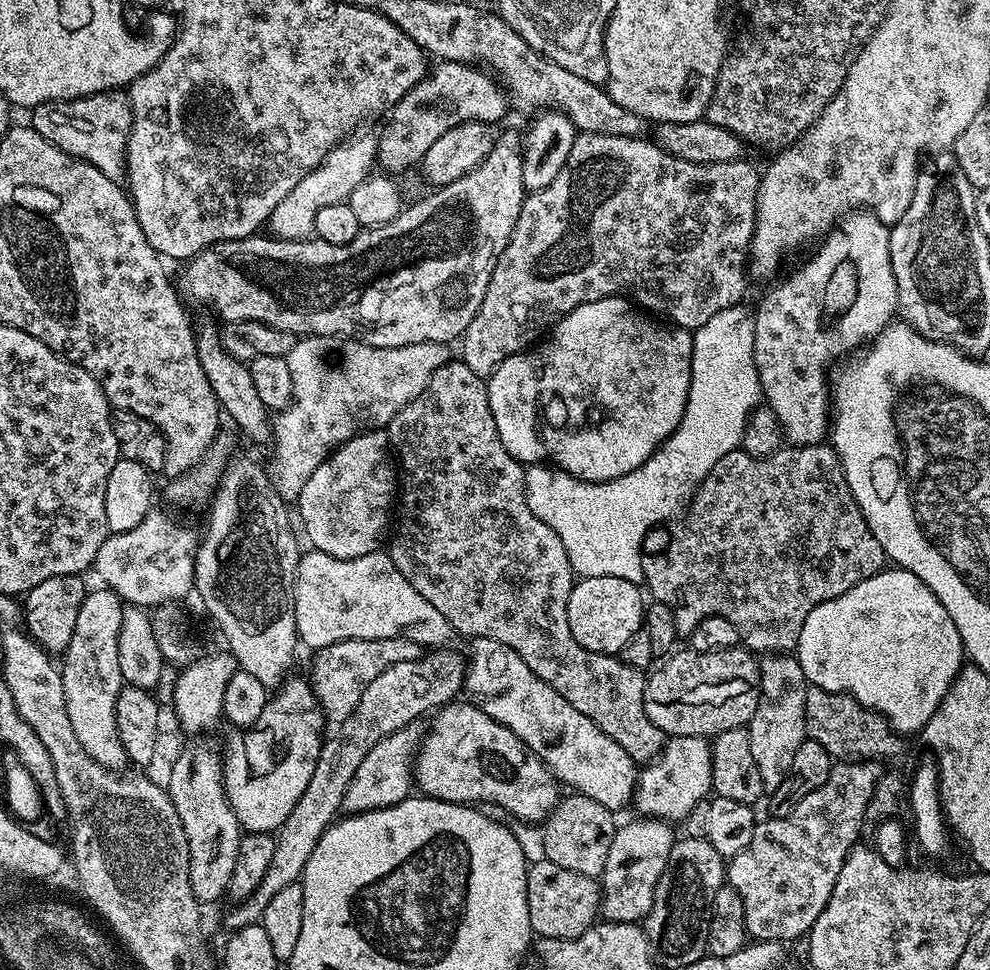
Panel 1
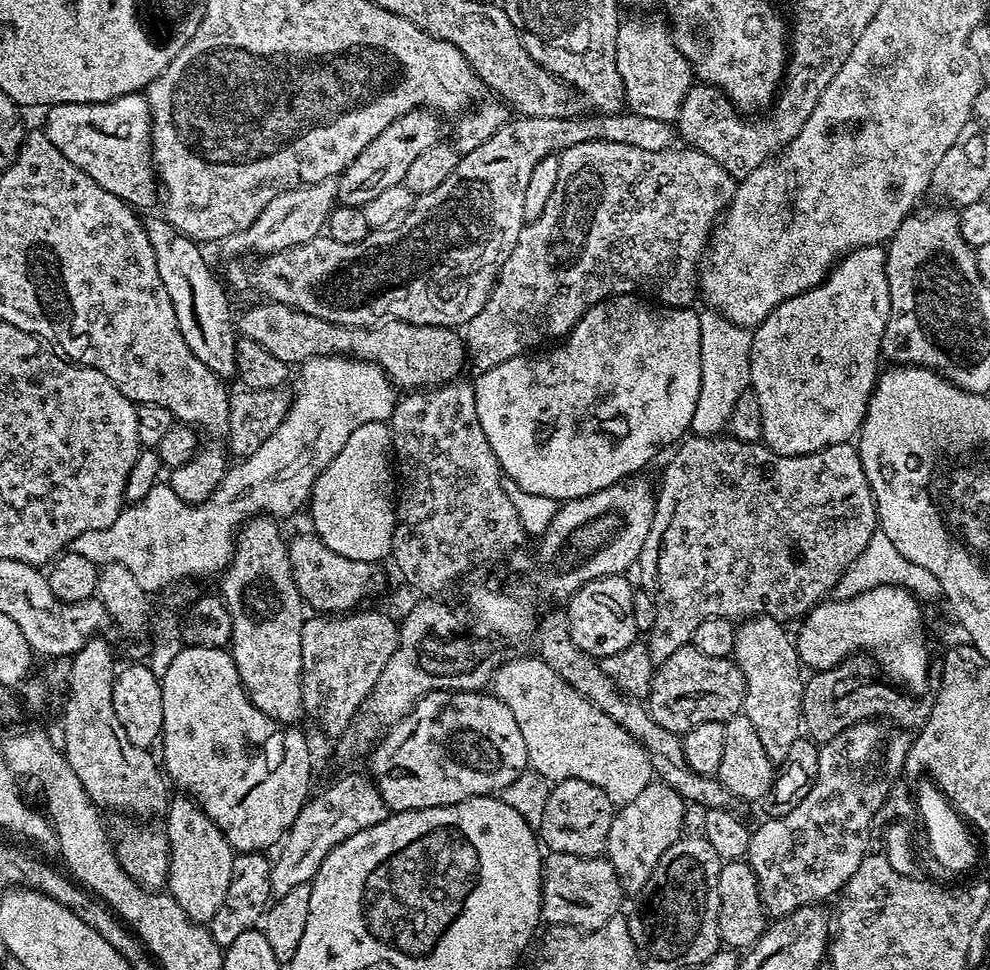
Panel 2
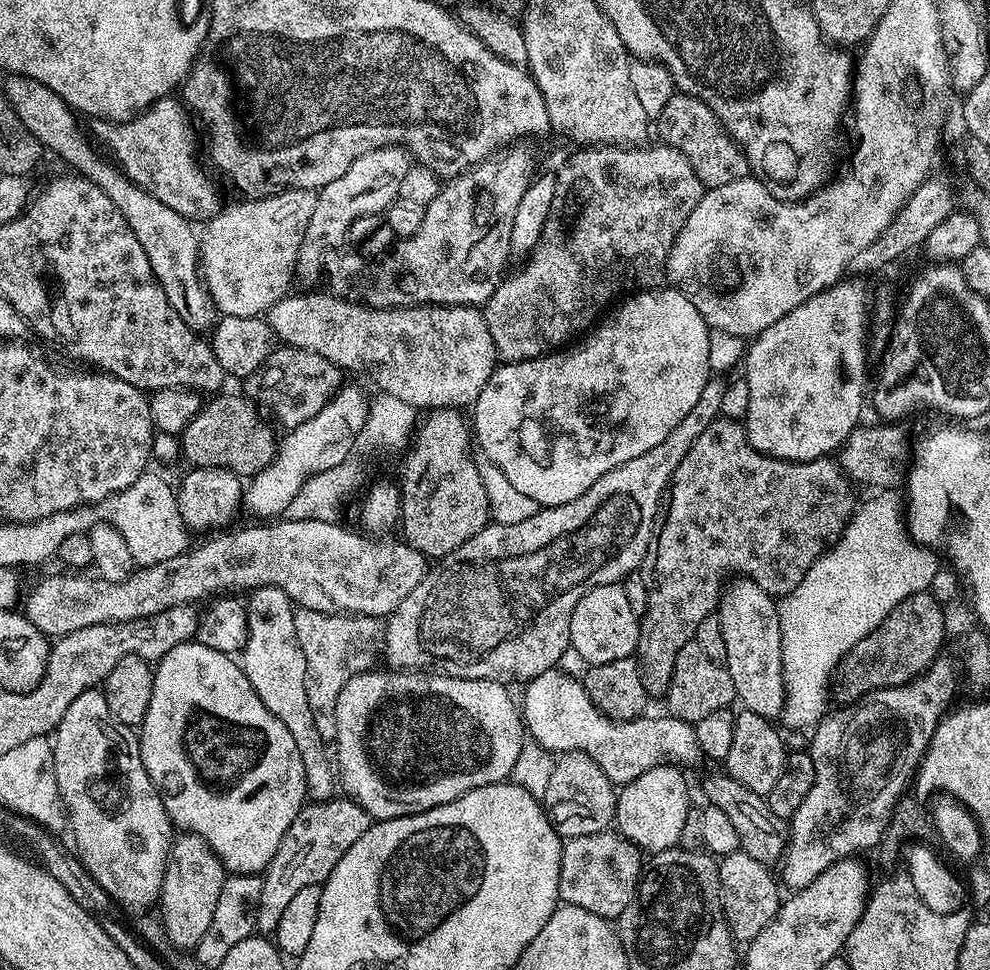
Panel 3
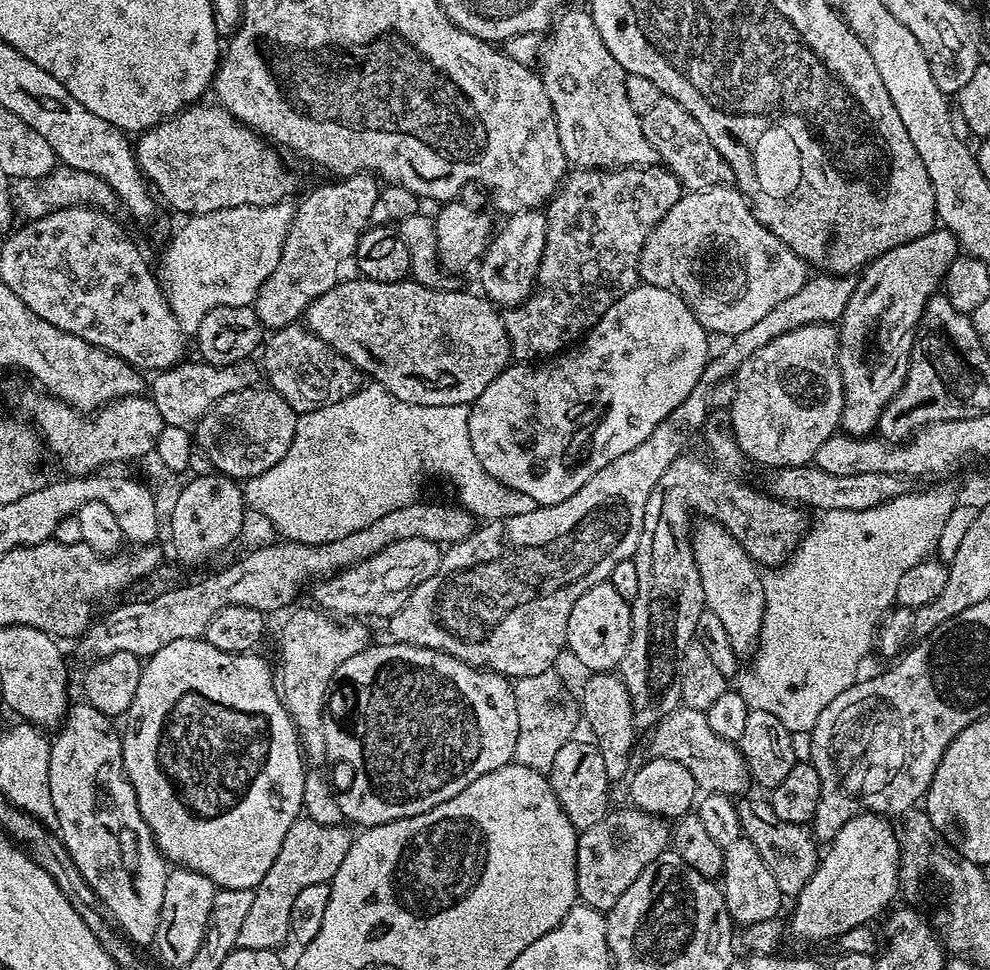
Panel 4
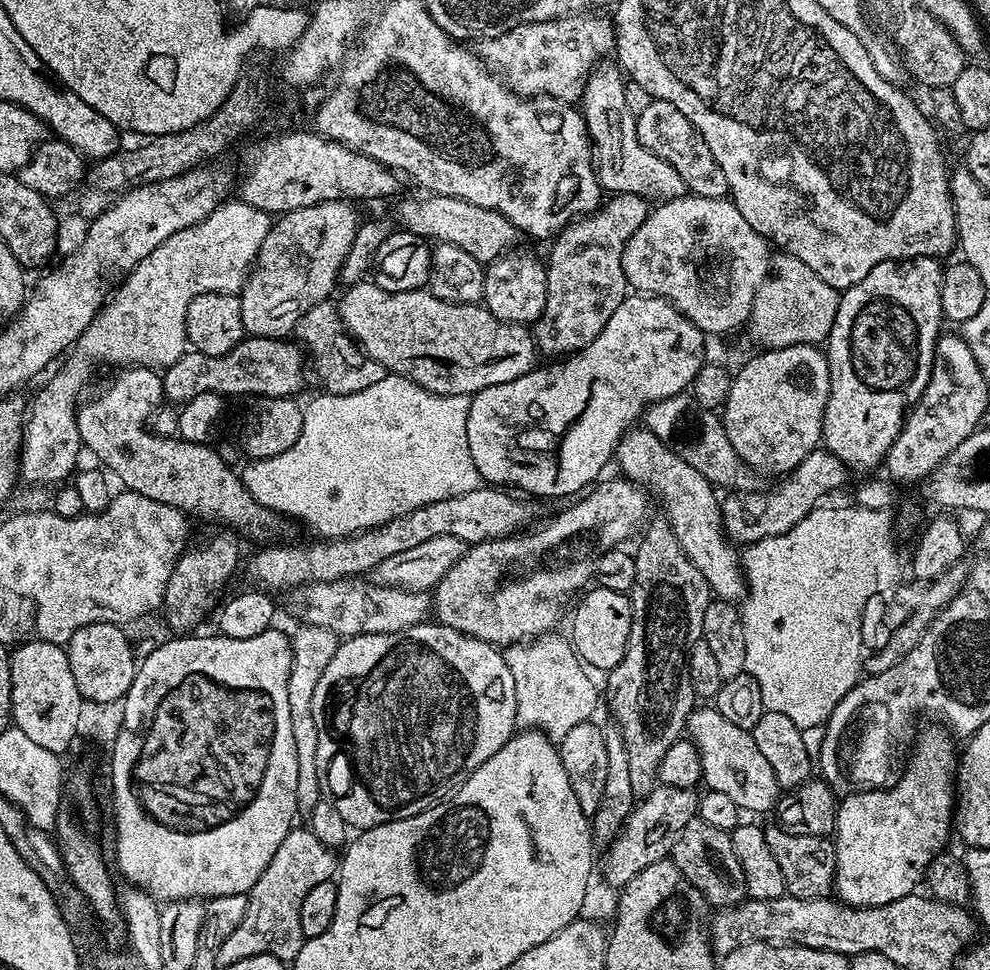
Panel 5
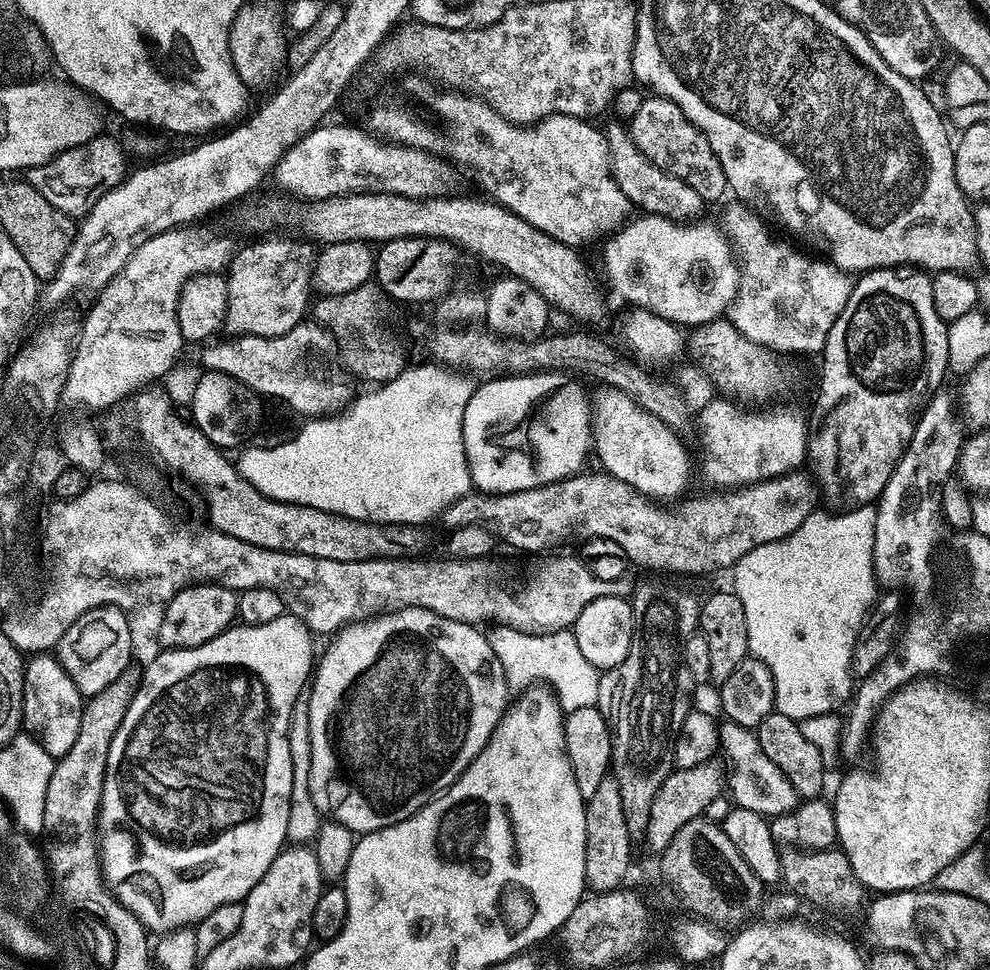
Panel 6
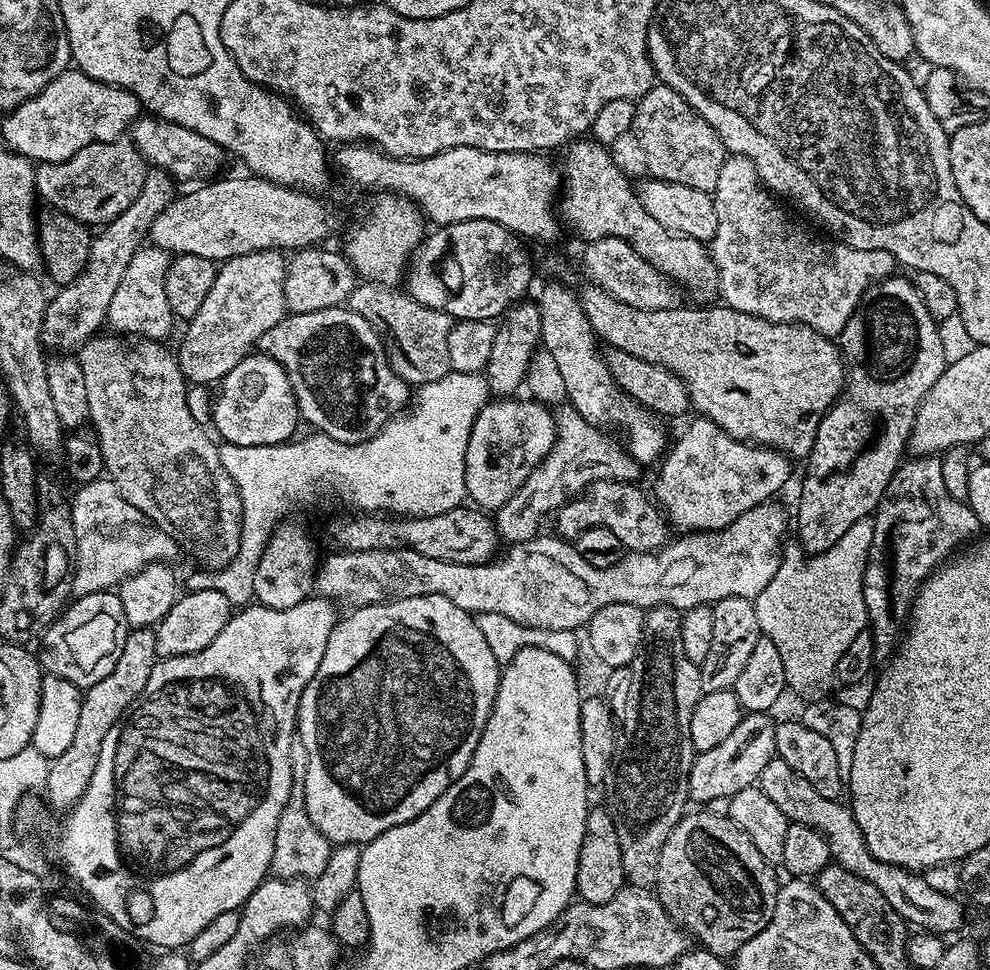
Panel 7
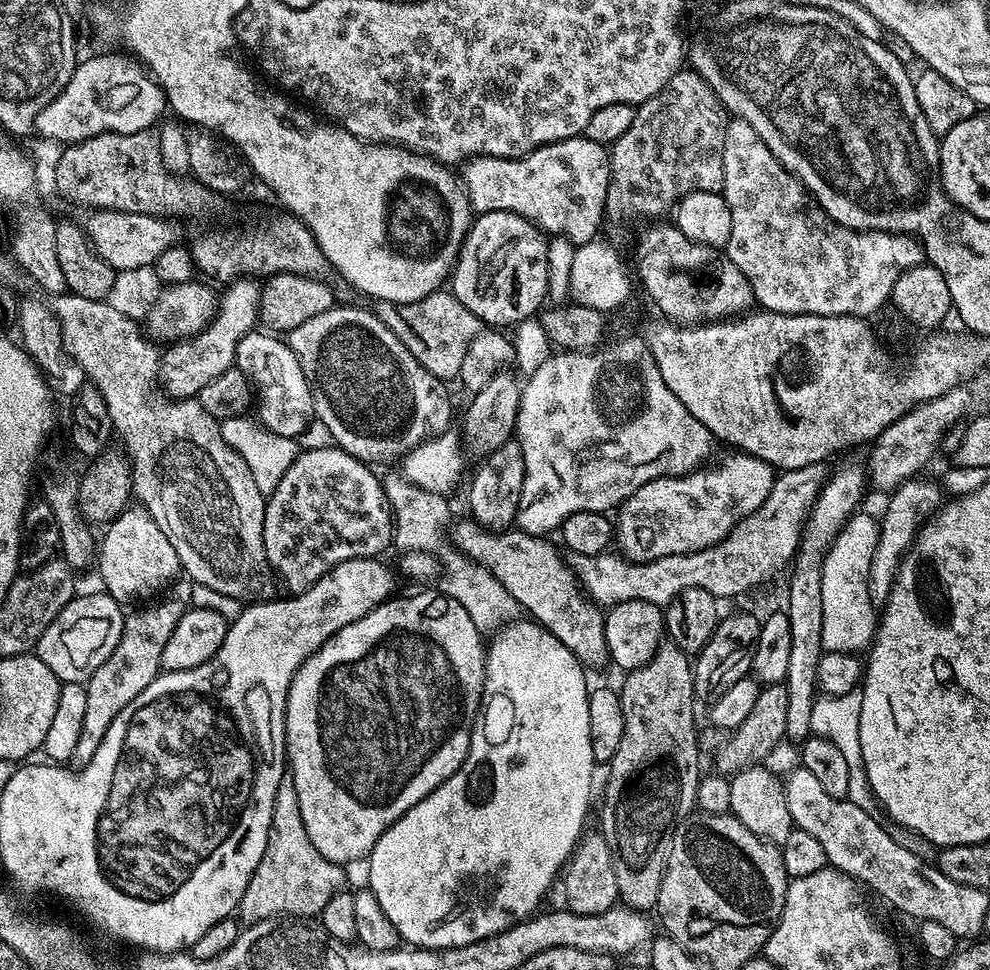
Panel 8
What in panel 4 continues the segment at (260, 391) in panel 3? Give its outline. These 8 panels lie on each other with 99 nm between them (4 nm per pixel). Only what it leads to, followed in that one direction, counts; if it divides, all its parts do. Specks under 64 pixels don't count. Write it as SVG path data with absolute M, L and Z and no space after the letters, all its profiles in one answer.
M298 322L287 324L269 336L270 340L267 339L262 348L265 379L297 413L312 412L344 401L363 385L364 376L360 369L328 343L322 343L305 325Z

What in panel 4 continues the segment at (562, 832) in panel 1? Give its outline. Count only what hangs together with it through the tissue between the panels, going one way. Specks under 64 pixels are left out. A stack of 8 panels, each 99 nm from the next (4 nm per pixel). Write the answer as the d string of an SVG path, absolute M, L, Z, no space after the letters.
M571 738L565 742L555 755L553 766L546 775L566 818L570 818L570 822L577 830L602 822L602 818L610 810L608 804L610 781L606 774L606 766L602 763L602 754L591 739Z

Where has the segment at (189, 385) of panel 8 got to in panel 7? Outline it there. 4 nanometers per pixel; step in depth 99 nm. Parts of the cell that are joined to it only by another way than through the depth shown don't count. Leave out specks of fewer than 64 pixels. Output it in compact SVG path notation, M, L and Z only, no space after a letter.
M279 251L271 252L251 252L235 256L223 261L217 267L214 286L210 286L210 294L206 294L206 299L202 301L202 306L198 306L198 314L194 314L191 323L184 332L184 341L180 344L178 359L180 369L185 381L193 385L212 386L224 379L238 362L242 362L244 356L249 355L259 345L262 334L266 330L278 326L278 322L284 319L286 309L284 306L284 269L286 260Z

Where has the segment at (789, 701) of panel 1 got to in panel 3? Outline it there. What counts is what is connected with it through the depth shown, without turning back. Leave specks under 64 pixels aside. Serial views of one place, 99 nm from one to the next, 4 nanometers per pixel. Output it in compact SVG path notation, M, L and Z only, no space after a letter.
M732 578L723 585L718 605L722 626L722 639L726 642L726 658L723 665L728 669L730 682L734 682L736 700L747 711L762 714L762 718L775 721L784 711L784 675L782 674L782 632L780 610L777 601L758 582L751 578Z

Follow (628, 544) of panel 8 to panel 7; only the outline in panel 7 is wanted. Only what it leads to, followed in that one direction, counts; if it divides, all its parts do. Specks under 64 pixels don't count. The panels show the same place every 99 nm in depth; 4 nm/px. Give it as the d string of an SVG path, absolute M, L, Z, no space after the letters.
M696 418L696 421L680 436L676 445L667 449L666 455L659 461L660 473L656 476L654 499L660 505L669 525L673 529L681 528L684 534L697 532L719 532L730 526L746 510L759 504L769 503L772 496L788 480L792 468L789 457L774 448L765 448L759 444L736 440L726 430L722 430L714 421Z

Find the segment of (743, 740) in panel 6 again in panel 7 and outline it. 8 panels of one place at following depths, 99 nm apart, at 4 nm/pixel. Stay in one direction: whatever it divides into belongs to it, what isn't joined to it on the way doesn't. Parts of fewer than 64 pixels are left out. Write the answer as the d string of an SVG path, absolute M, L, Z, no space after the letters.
M773 758L766 770L762 770L758 786L762 794L766 794L766 798L770 798L770 802L782 810L782 814L786 814L788 821L816 828L818 834L826 838L833 861L850 870L850 874L858 874L858 878L866 878L866 882L878 886L878 890L882 890L882 898L886 898L886 902L890 902L890 906L894 906L894 910L898 910L900 917L909 925L937 934L956 932L963 926L964 908L956 896L947 896L934 890L919 871L887 864L870 854L862 838L862 830L858 830L858 822L854 822L854 814L847 803L822 798L822 794L818 794L818 790L814 790L814 786L810 786L802 774L786 766L786 762L779 758Z

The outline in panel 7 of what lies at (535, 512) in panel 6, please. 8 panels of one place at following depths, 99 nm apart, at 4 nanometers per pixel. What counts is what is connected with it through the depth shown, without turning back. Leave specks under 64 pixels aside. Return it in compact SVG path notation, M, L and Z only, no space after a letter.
M599 480L588 485L580 495L567 500L556 513L555 535L575 538L588 528L612 531L628 552L657 552L669 543L670 525L655 499L640 489L641 485L627 480Z

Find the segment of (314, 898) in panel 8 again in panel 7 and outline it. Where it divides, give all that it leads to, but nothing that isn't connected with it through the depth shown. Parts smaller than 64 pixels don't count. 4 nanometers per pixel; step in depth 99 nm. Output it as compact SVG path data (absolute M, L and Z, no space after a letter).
M299 738L293 739L290 746L290 798L286 798L286 806L282 806L282 818L278 818L270 869L271 875L281 880L316 880L322 874L333 850L333 845L329 844L328 839L314 826L314 822L310 822L310 813L306 811L304 783L309 762L310 758L306 758L306 746L302 746Z

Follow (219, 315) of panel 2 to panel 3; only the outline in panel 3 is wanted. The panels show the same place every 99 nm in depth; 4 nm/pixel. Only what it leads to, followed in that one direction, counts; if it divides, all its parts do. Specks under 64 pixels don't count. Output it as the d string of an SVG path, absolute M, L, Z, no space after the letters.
M11 75L5 80L4 94L22 119L22 124L34 134L43 149L61 156L72 167L69 169L97 184L106 198L110 198L110 202L118 206L118 214L126 218L126 226L134 230L134 238L138 238L142 250L146 250L146 262L150 262L150 270L162 286L170 306L174 306L178 318L182 318L182 322L186 322L192 332L207 333L214 324L214 309L200 275L198 236L195 231L192 233L193 225L188 217L178 214L178 210L170 210L170 206L162 206L158 198L132 183L115 163L109 162L99 151L94 152L89 137L86 134L84 137L80 124L76 121L77 113L48 87L25 76Z

